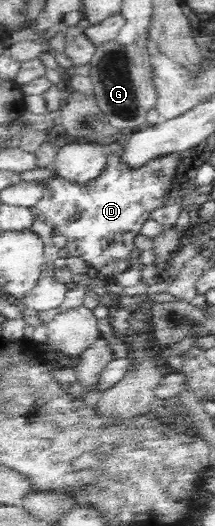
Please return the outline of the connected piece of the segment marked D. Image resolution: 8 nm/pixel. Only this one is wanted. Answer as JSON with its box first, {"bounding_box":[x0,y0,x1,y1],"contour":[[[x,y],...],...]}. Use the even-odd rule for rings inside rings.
{"bounding_box":[29,141,182,278],"contour":[[[124,141],[110,144],[112,153],[98,178],[79,185],[53,176],[42,183],[42,198],[29,208],[36,219],[66,239],[70,256],[84,260],[88,267],[105,278],[124,274],[130,268],[135,238],[144,222],[151,218],[151,213],[171,201],[171,185],[177,179],[177,167],[182,161],[180,154],[168,155],[150,161],[138,170],[130,169],[120,159]]]}

